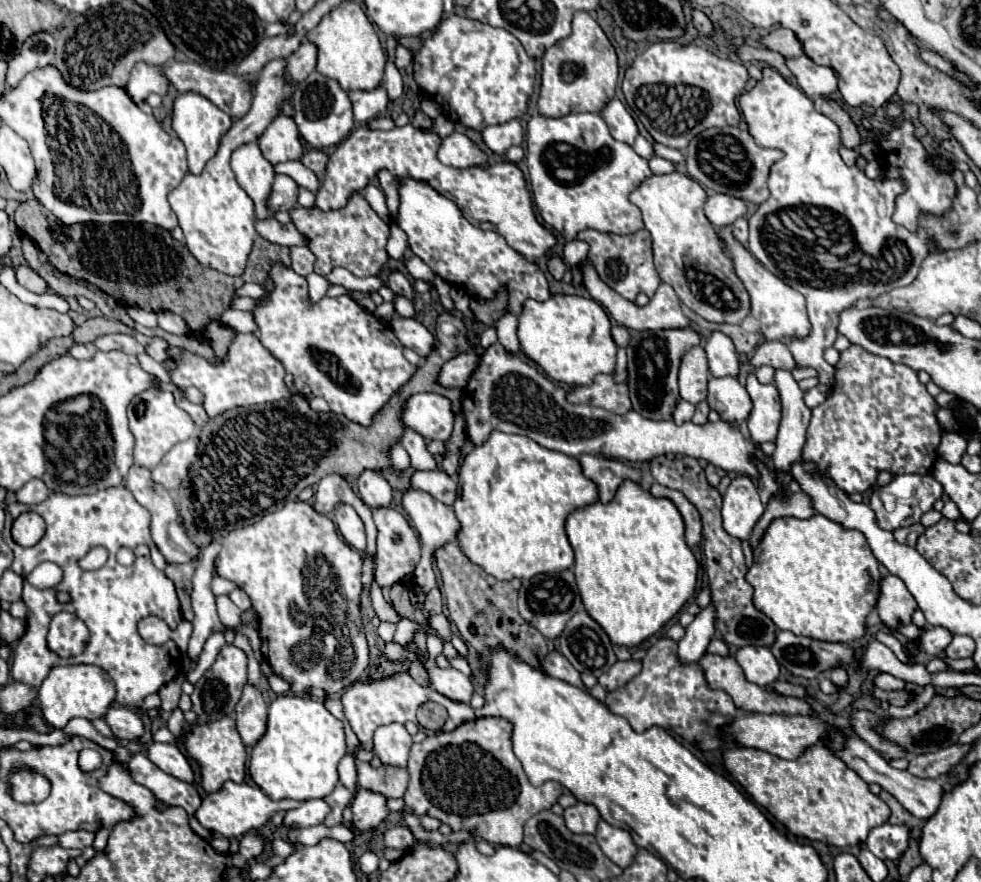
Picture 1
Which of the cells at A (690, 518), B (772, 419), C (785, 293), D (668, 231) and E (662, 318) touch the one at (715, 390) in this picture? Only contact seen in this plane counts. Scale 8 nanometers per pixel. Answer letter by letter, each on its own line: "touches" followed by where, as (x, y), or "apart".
A: apart
B: touches (751, 402)
C: apart
D: apart
E: apart

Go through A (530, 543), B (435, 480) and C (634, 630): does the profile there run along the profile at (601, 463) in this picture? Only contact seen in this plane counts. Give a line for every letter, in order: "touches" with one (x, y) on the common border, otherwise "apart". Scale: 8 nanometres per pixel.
A: touches (588, 478)
B: apart
C: touches (617, 489)

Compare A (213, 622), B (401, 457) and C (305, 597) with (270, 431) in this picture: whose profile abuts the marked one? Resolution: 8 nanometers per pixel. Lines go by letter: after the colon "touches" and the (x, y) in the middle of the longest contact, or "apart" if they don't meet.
A: touches (210, 542)
B: touches (389, 449)
C: touches (259, 519)

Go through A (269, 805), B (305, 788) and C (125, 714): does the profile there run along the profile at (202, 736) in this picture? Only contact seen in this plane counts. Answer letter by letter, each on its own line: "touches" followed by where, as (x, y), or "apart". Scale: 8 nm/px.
A: touches (224, 782)
B: touches (246, 767)
C: apart

